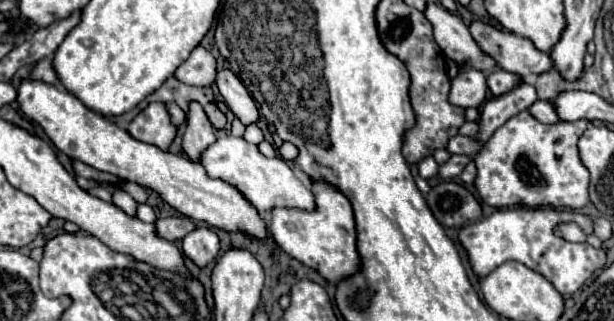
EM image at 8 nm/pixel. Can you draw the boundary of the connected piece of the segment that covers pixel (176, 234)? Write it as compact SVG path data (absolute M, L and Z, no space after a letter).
M170 216L170 218L164 218L164 220L156 220L156 228L158 228L158 234L164 236L166 240L180 240L184 238L190 230L194 230L194 222L190 218L184 218L184 216Z

